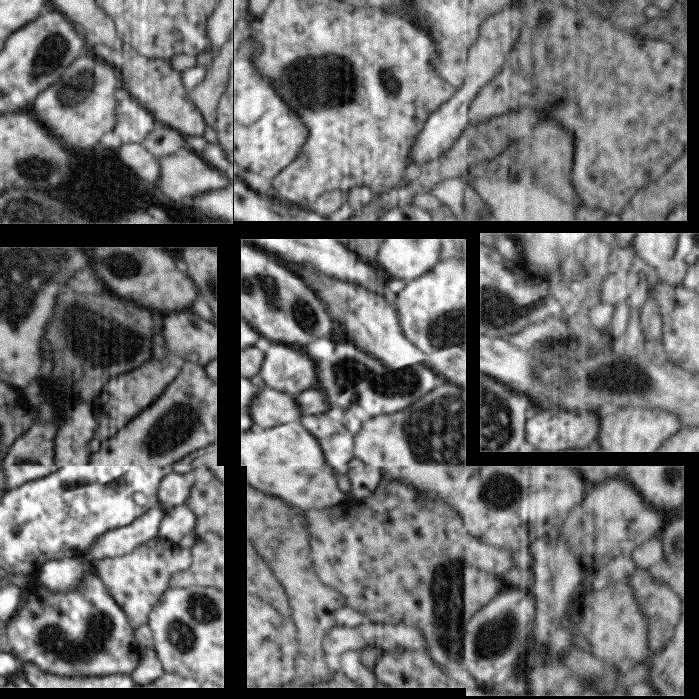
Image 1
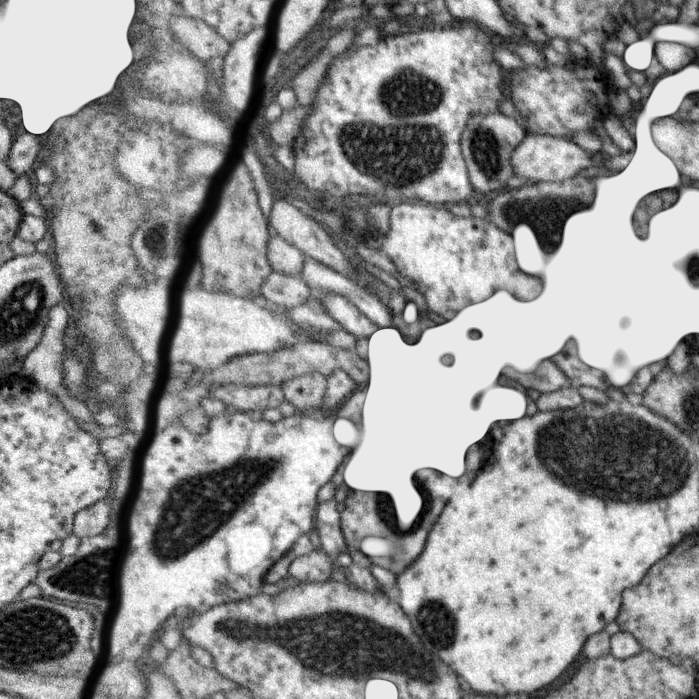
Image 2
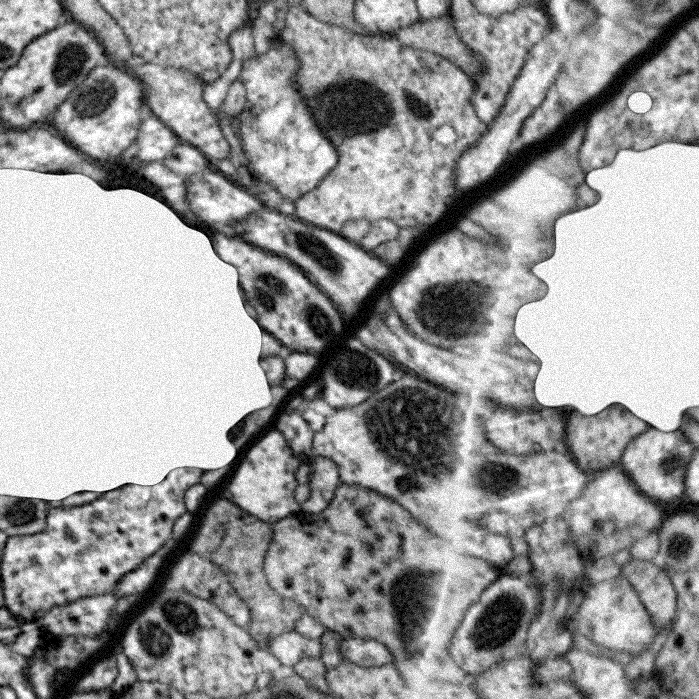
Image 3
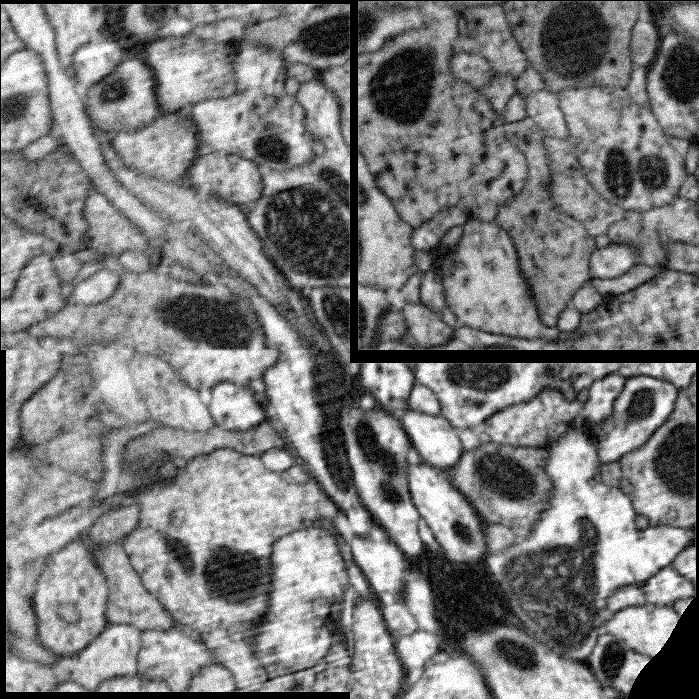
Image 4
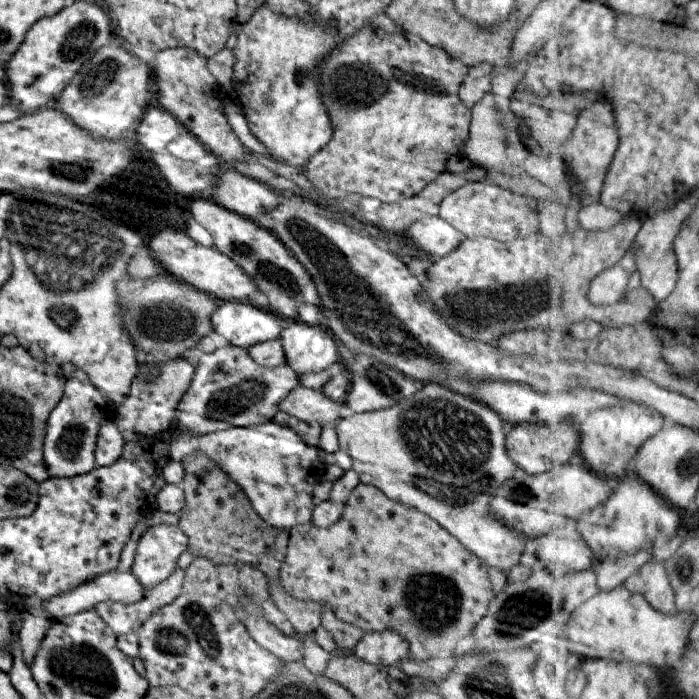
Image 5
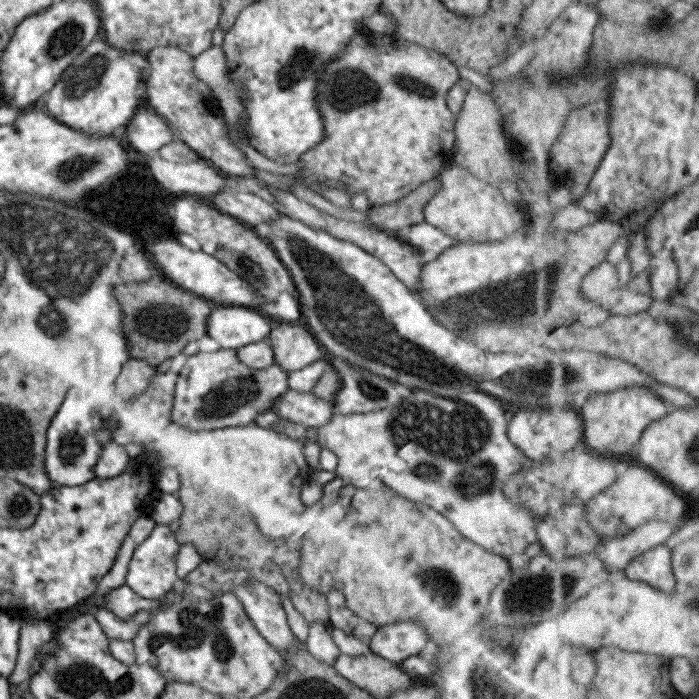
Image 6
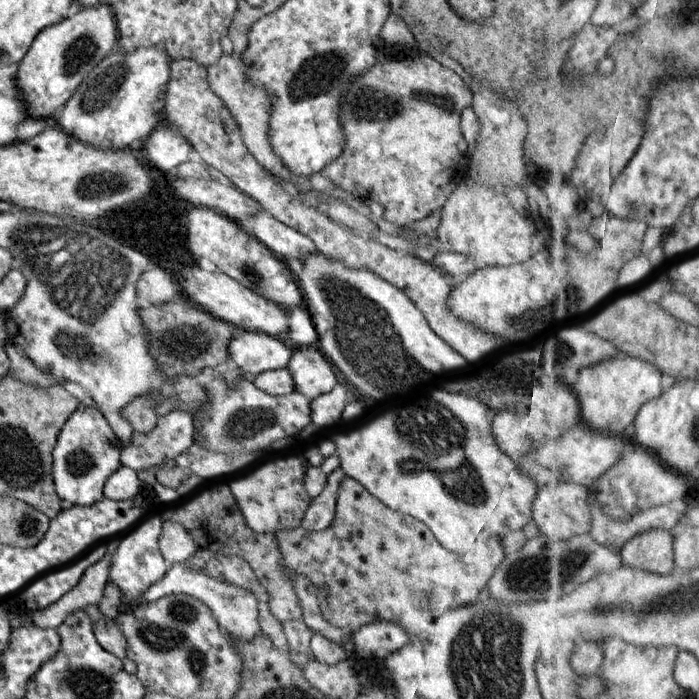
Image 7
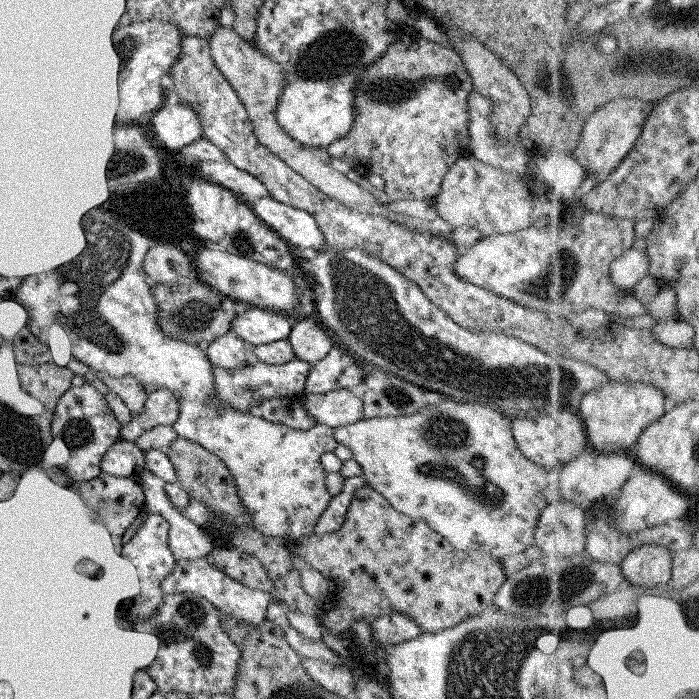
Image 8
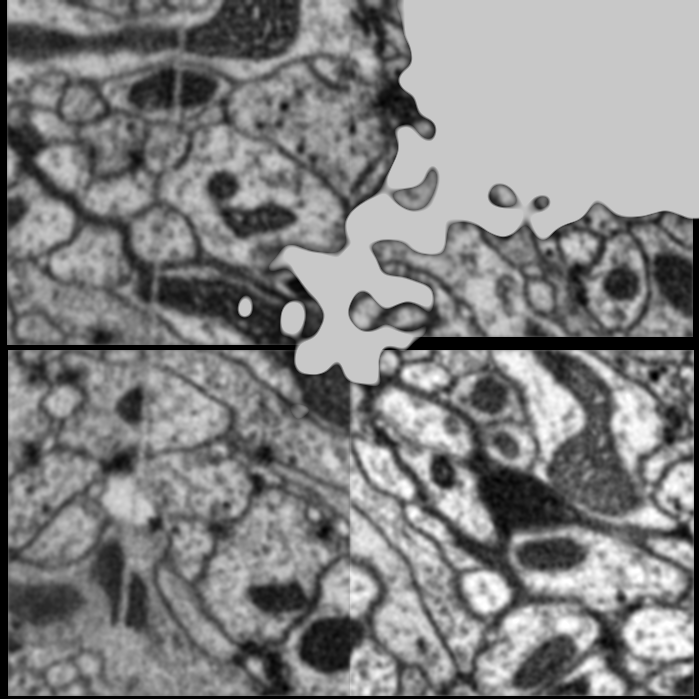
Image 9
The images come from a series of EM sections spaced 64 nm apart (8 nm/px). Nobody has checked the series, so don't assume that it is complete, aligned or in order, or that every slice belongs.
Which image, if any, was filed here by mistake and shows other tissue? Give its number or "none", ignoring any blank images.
2

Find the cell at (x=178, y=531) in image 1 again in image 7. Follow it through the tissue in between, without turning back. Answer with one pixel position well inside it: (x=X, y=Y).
(x=136, y=564)

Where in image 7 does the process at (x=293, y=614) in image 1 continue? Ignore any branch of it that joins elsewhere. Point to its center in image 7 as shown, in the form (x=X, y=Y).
(x=205, y=509)

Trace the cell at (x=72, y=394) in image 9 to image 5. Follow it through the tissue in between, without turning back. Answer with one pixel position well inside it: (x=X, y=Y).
(x=609, y=288)

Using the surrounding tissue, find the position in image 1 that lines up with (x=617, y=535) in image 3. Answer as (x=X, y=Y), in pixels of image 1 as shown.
(x=621, y=540)

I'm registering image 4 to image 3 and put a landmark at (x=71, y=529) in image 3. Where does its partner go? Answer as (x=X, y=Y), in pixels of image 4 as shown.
(x=689, y=345)

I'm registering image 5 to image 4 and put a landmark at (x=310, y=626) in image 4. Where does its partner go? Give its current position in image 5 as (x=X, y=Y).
(x=257, y=77)

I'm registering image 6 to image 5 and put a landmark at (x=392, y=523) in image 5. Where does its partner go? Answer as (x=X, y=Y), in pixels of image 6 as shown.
(x=394, y=513)

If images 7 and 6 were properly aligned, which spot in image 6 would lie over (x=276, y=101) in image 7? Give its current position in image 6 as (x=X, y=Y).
(x=264, y=87)

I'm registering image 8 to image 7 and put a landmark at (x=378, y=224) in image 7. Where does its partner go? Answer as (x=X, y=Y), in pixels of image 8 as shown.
(x=378, y=202)

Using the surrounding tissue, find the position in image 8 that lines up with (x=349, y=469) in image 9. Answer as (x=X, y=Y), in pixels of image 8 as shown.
(x=345, y=226)

